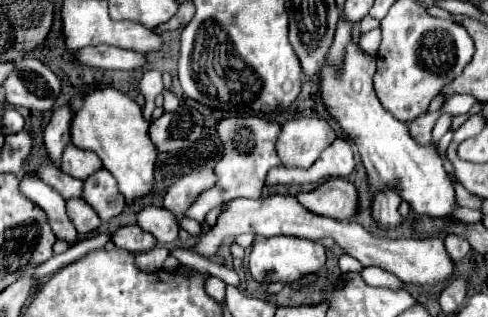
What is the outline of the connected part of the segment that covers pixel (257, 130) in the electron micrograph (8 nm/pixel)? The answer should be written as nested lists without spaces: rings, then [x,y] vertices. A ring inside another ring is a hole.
[[[257,116],[225,118],[225,120],[221,120],[219,126],[217,126],[217,134],[219,136],[229,136],[229,142],[227,142],[227,150],[223,152],[223,160],[215,168],[217,184],[213,188],[209,188],[209,190],[203,190],[195,198],[195,202],[185,212],[185,218],[193,218],[197,222],[203,222],[205,214],[211,208],[221,206],[221,202],[227,200],[227,198],[235,198],[235,196],[257,198],[257,196],[261,196],[261,188],[263,188],[263,182],[265,182],[265,174],[271,168],[283,164],[279,160],[279,156],[277,156],[277,150],[275,150],[275,142],[277,142],[279,130],[281,130],[279,124],[261,120]]]

